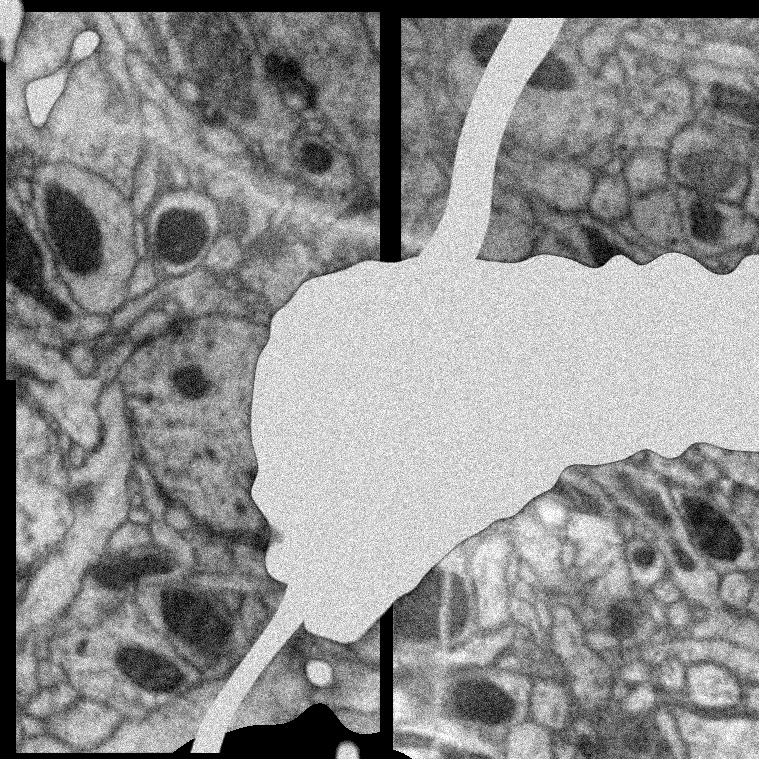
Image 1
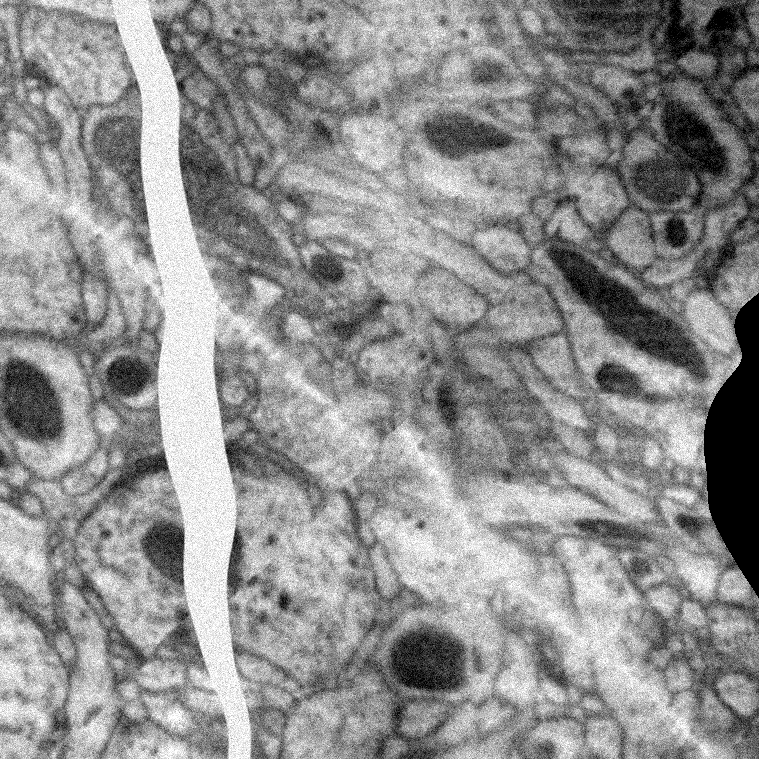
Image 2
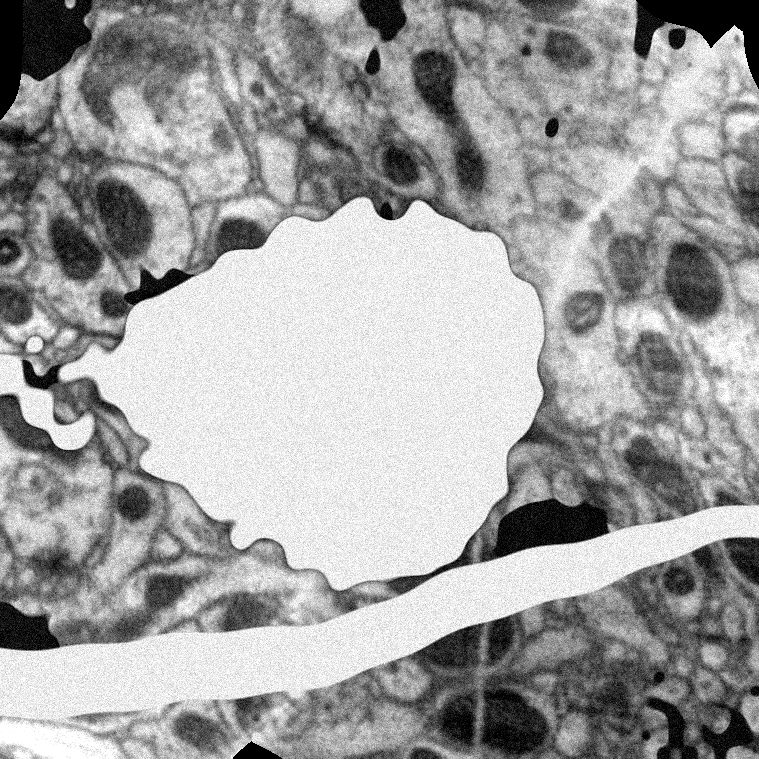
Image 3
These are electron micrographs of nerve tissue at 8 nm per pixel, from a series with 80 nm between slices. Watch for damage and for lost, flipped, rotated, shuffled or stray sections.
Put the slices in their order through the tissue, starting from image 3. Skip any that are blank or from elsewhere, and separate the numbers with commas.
3, 1, 2

